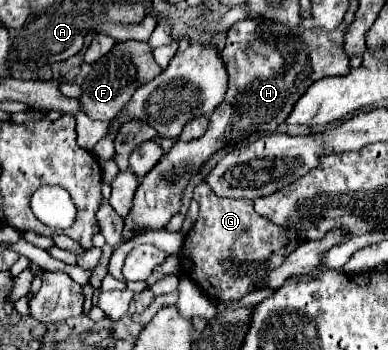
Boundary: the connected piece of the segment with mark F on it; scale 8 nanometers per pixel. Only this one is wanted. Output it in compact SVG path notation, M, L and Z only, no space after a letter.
M137 40L117 42L107 56L103 56L101 60L97 60L93 64L93 72L83 82L81 104L83 104L85 114L95 120L109 122L123 110L123 106L131 100L131 96L135 94L135 90L139 86L151 82L151 78L155 78L159 74L161 74L161 68L153 60L153 54L151 54L147 42L137 42Z

